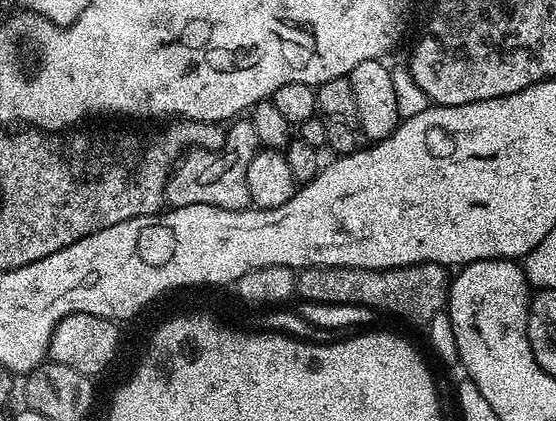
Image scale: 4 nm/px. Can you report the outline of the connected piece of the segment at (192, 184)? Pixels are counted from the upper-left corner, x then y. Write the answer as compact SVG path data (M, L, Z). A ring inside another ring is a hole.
M238 118L225 129L224 139L221 141L222 149L214 150L190 150L186 157L178 164L178 169L169 173L166 181L164 200L170 208L183 208L184 206L216 206L233 212L245 212L251 207L248 194L248 162L259 152L260 145L256 138L256 126L248 118Z

